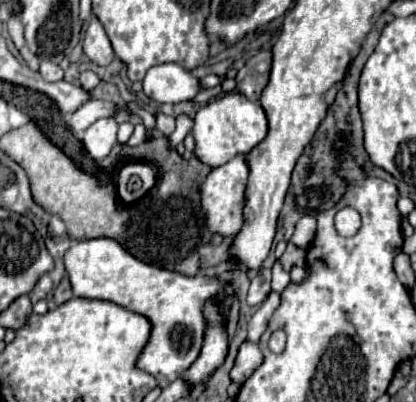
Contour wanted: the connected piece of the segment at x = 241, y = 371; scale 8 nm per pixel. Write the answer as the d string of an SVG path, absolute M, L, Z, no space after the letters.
M245 341L239 347L239 355L237 355L235 367L231 369L231 381L235 381L237 385L243 385L261 363L263 363L263 353L257 347L257 343Z

